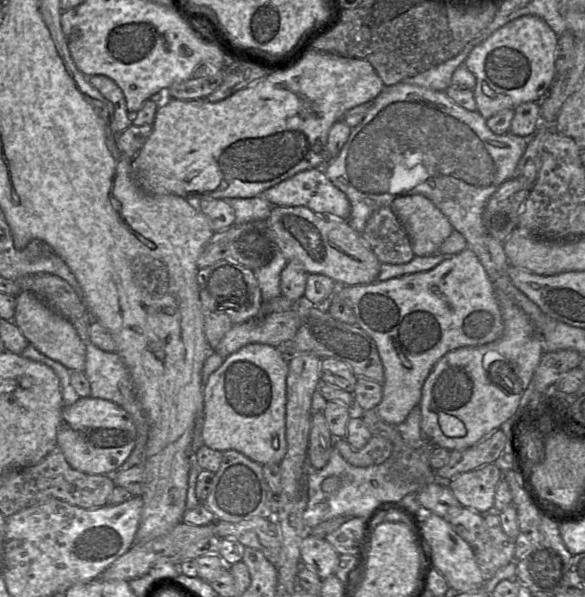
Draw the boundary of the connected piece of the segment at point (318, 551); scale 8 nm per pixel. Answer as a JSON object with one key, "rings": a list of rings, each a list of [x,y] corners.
{"rings":[[[306,534],[300,544],[301,561],[320,579],[334,575],[339,563],[339,554],[324,539]]]}

